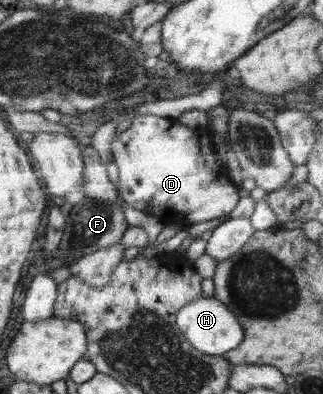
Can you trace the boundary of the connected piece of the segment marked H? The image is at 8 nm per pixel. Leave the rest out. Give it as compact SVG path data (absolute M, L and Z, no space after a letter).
M199 297L186 304L176 314L176 326L182 335L197 349L209 355L224 355L237 348L243 340L243 328L234 314L213 297Z

